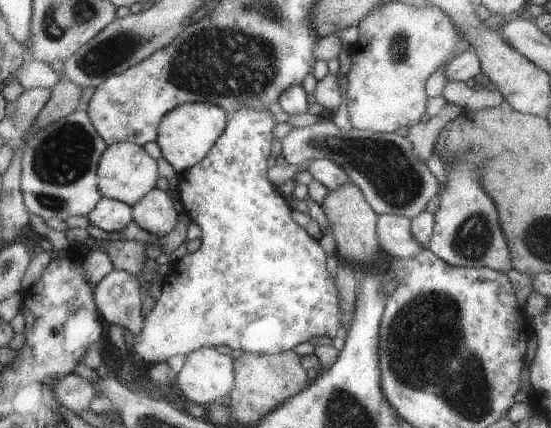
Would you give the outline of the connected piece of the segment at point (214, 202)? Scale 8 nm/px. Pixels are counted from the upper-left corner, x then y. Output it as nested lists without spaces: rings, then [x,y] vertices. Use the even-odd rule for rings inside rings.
[[[242,106],[239,110],[230,115],[230,121],[226,133],[217,141],[214,149],[198,164],[193,166],[180,175],[179,196],[185,206],[185,210],[191,216],[192,220],[202,228],[202,246],[194,252],[182,258],[175,264],[175,270],[163,280],[163,294],[157,301],[152,311],[147,314],[146,325],[142,333],[135,337],[134,350],[138,360],[142,363],[157,363],[159,361],[167,362],[175,355],[188,355],[190,352],[203,347],[215,347],[226,344],[233,350],[241,349],[244,353],[259,353],[274,355],[278,352],[288,351],[309,341],[315,336],[329,336],[333,338],[341,328],[340,306],[338,305],[338,288],[336,283],[325,278],[325,252],[319,246],[317,240],[313,240],[299,223],[293,222],[291,218],[291,208],[283,200],[283,196],[275,190],[275,183],[269,180],[269,158],[273,154],[273,144],[275,144],[276,127],[278,122],[275,120],[273,110],[259,110],[257,107]]]

